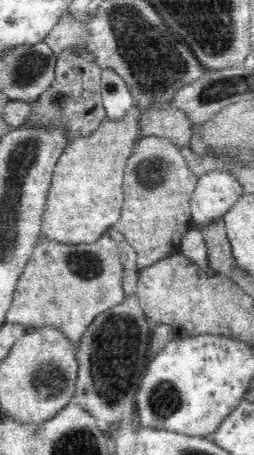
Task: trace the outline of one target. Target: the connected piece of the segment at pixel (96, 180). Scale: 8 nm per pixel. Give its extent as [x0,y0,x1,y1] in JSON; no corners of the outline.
[43,105,146,245]

